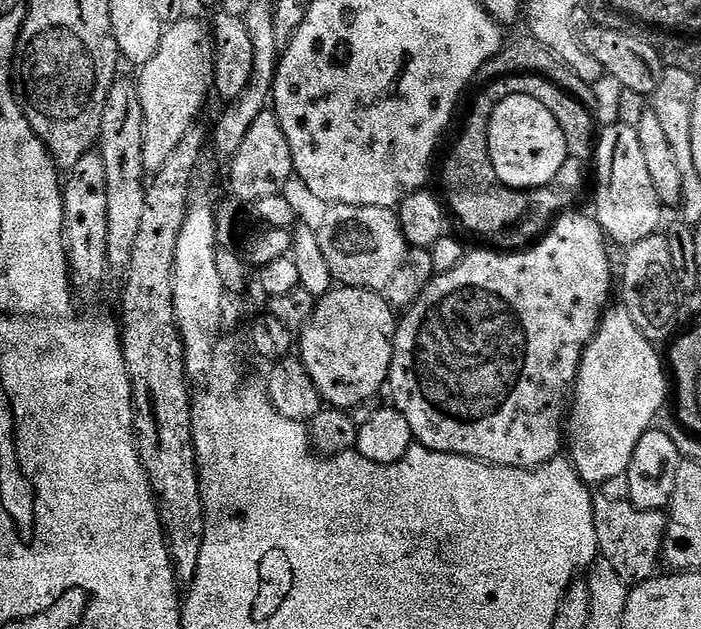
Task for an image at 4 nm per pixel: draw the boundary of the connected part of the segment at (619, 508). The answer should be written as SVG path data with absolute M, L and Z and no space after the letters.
M597 495L592 501L594 506L594 530L598 530L598 546L600 556L618 570L618 578L622 578L625 584L635 586L653 579L657 575L658 569L662 564L662 553L664 551L664 538L670 523L669 517L664 512L647 512L638 510L629 501L610 502L610 498Z

